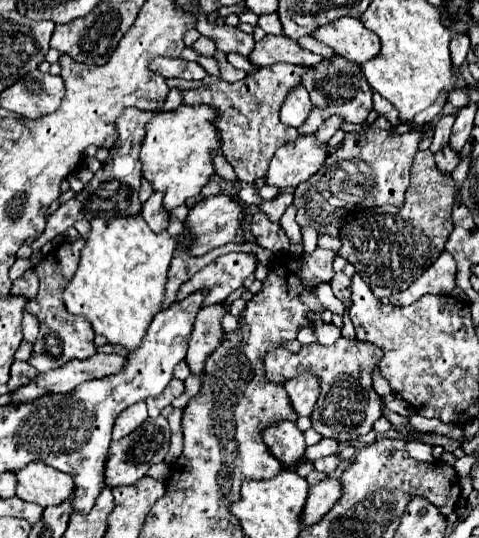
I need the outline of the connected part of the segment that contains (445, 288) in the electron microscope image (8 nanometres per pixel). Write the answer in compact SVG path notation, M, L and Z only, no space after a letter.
M443 252L417 282L413 282L407 290L393 294L393 298L389 300L395 306L407 306L425 294L451 294L453 288L455 288L455 262L449 252Z

